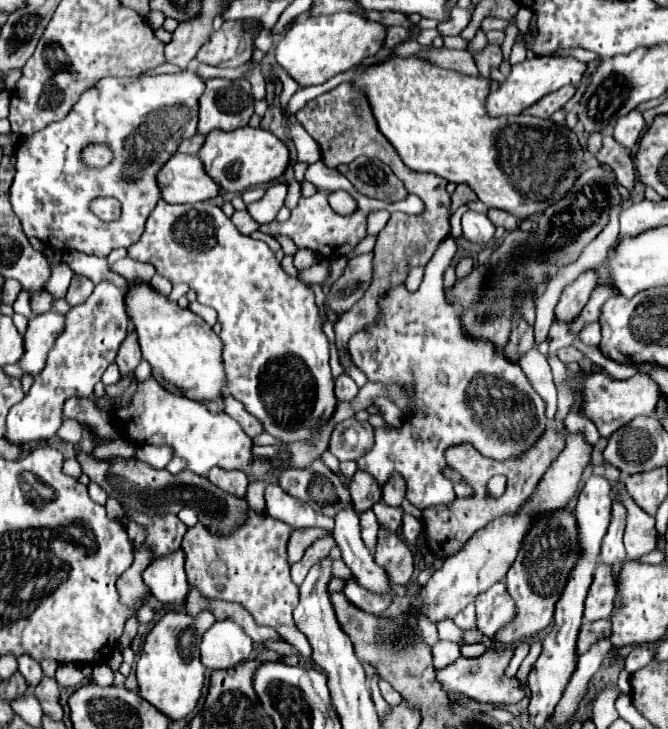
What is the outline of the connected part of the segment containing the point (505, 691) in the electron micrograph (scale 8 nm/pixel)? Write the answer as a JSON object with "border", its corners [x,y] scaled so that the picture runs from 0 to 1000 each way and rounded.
{"border":[[[765,889],[729,892],[717,903],[687,900],[678,911],[654,919],[654,933],[660,936],[660,941],[669,952],[690,952],[690,955],[699,955],[699,957],[714,960],[720,966],[741,966],[741,968],[774,966],[777,960],[783,960],[786,949],[777,944],[777,936],[771,930],[756,930],[756,925],[753,925],[765,900],[768,900]]]}

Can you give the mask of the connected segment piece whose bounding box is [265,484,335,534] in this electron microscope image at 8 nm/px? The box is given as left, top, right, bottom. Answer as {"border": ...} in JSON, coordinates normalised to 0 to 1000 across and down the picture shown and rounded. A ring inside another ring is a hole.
{"border":[[[406,664],[397,669],[397,689],[400,689],[400,705],[409,711],[418,711],[430,716],[436,724],[463,724],[475,722],[499,730],[499,713],[484,711],[484,705],[469,705],[466,694],[454,694],[445,683],[436,683],[427,672],[421,672],[418,664]]]}

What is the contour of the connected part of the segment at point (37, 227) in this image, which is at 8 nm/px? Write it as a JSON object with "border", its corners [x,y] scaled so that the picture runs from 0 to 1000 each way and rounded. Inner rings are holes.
{"border":[[[289,96],[208,107],[154,107],[154,112],[142,118],[142,123],[130,123],[130,129],[118,134],[118,140],[106,148],[106,156],[94,162],[94,167],[82,167],[58,178],[58,184],[31,187],[22,206],[25,222],[13,274],[34,307],[37,321],[94,346],[115,343],[151,354],[157,354],[172,340],[193,340],[196,335],[202,335],[214,321],[220,294],[241,272],[241,261],[235,252],[238,233],[265,209],[271,192],[295,184],[295,137],[304,129],[304,118],[307,112]],[[133,198],[160,198],[169,209],[169,219],[154,228],[151,236],[148,230],[127,228],[121,219],[121,209]],[[193,219],[214,219],[217,225],[208,236],[190,236]],[[151,269],[169,269],[184,280],[184,294],[175,305],[154,305],[133,288],[133,280]]]}

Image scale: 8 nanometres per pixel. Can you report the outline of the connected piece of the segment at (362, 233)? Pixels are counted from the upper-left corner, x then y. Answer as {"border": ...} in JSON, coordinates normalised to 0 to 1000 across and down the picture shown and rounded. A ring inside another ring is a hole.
{"border":[[[490,233],[496,236],[496,258],[493,255],[478,255],[475,252],[475,263],[466,269],[466,272],[451,272],[445,285],[436,291],[436,299],[430,305],[406,305],[406,307],[394,307],[388,316],[397,318],[397,321],[430,321],[448,340],[466,340],[472,346],[478,346],[484,351],[484,340],[499,351],[499,343],[507,343],[507,348],[516,348],[516,346],[525,346],[531,343],[531,337],[549,324],[549,294],[552,291],[561,291],[561,288],[582,288],[582,291],[609,291],[609,294],[630,294],[636,288],[636,280],[630,277],[627,269],[621,266],[612,266],[606,274],[600,277],[591,277],[591,280],[582,280],[582,277],[573,277],[573,274],[561,274],[561,272],[549,272],[543,266],[537,266],[525,250],[507,239],[507,233]],[[501,261],[519,261],[537,280],[537,288],[528,294],[528,296],[510,296],[504,291],[496,288],[490,272],[496,263]]]}

